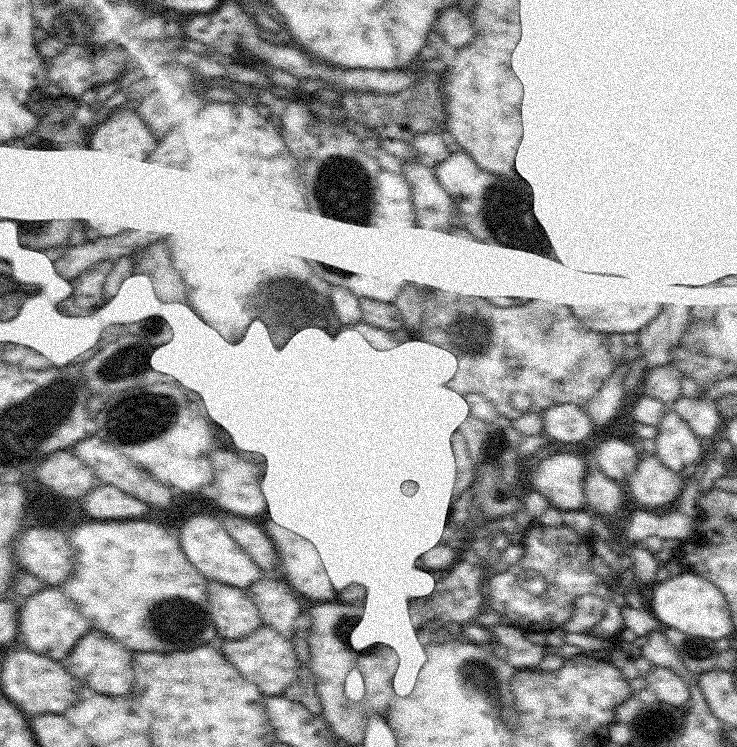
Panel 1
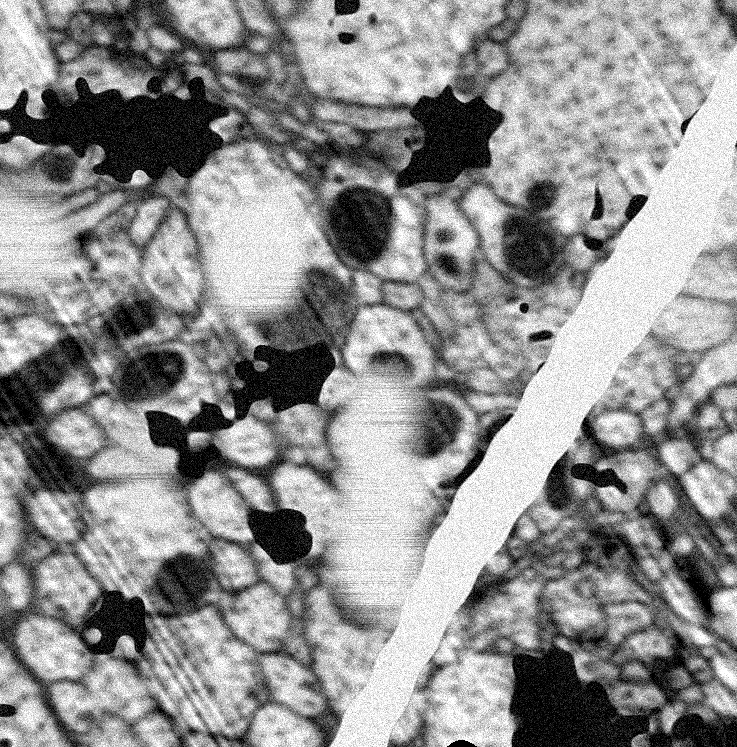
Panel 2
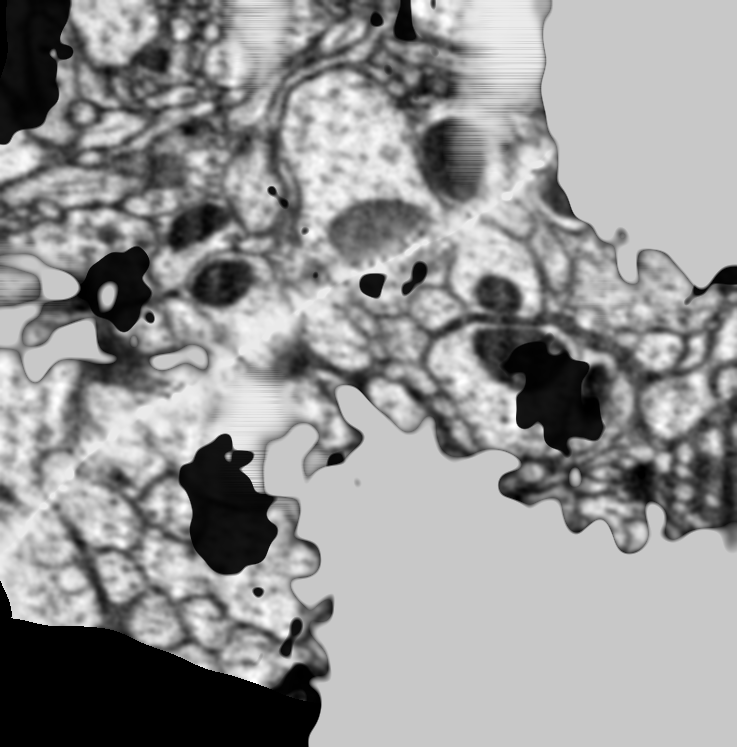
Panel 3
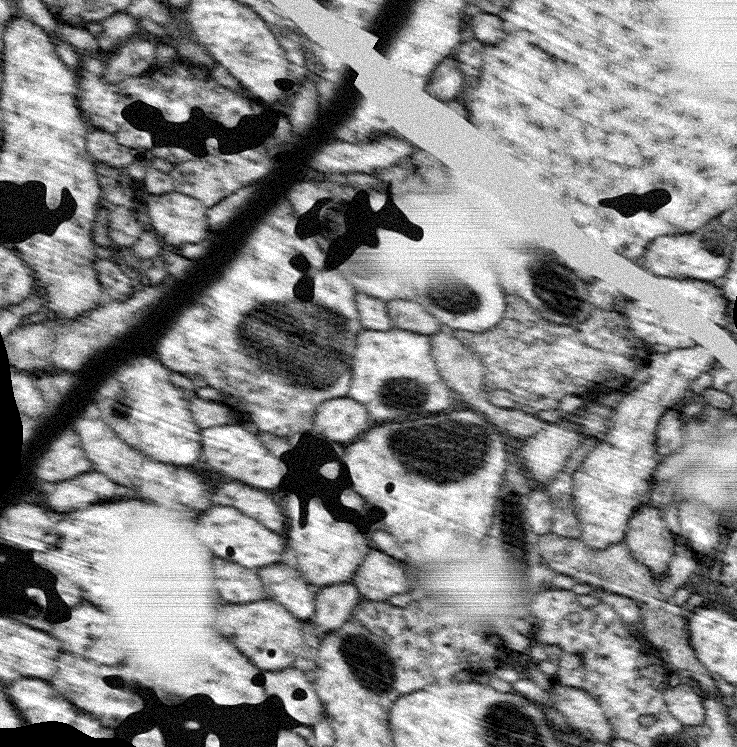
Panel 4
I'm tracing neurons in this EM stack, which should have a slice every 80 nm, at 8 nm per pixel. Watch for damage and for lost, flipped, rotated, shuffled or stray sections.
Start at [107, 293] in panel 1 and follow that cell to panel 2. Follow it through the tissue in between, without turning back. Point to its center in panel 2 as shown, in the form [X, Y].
[143, 228]

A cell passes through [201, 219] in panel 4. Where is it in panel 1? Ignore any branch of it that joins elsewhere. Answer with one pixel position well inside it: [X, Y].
[122, 142]

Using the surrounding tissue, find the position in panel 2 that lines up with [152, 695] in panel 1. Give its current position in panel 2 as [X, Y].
[158, 655]

